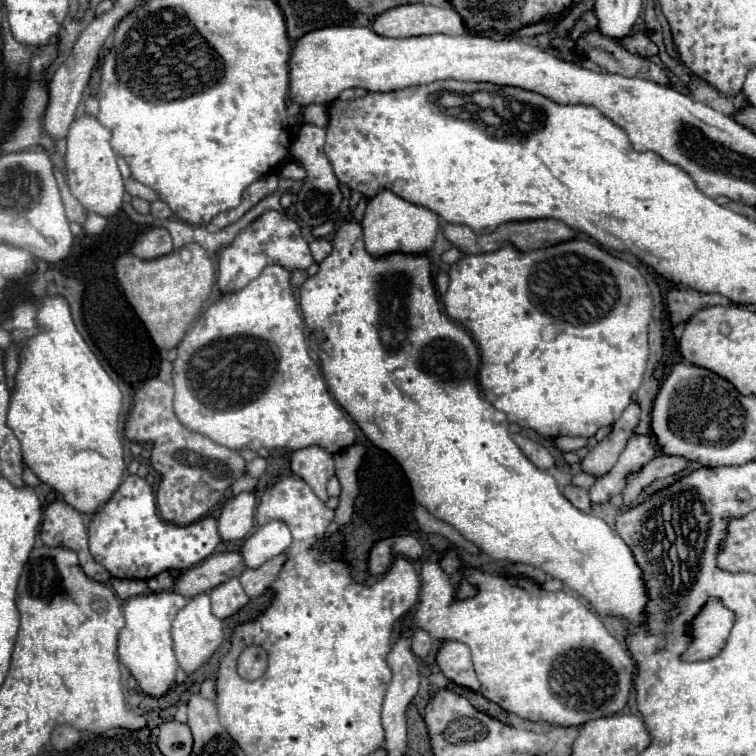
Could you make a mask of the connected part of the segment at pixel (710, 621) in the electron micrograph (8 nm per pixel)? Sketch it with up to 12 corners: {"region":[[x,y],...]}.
{"region":[[709,600],[693,620],[685,660],[713,658],[733,626],[733,612]]}

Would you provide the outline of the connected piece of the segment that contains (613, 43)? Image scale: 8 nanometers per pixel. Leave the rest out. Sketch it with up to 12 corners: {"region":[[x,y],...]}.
{"region":[[599,32],[577,48],[611,74],[671,86],[663,68],[629,54]]}

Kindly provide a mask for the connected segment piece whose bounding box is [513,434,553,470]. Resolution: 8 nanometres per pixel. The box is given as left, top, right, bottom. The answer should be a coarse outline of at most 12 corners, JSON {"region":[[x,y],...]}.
{"region":[[513,434],[515,444],[537,468],[553,466],[553,456],[541,444]]}

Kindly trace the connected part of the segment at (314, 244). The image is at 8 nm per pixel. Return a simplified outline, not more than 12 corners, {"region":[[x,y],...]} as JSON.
{"region":[[325,238],[309,242],[311,254],[317,264],[331,252]]}

